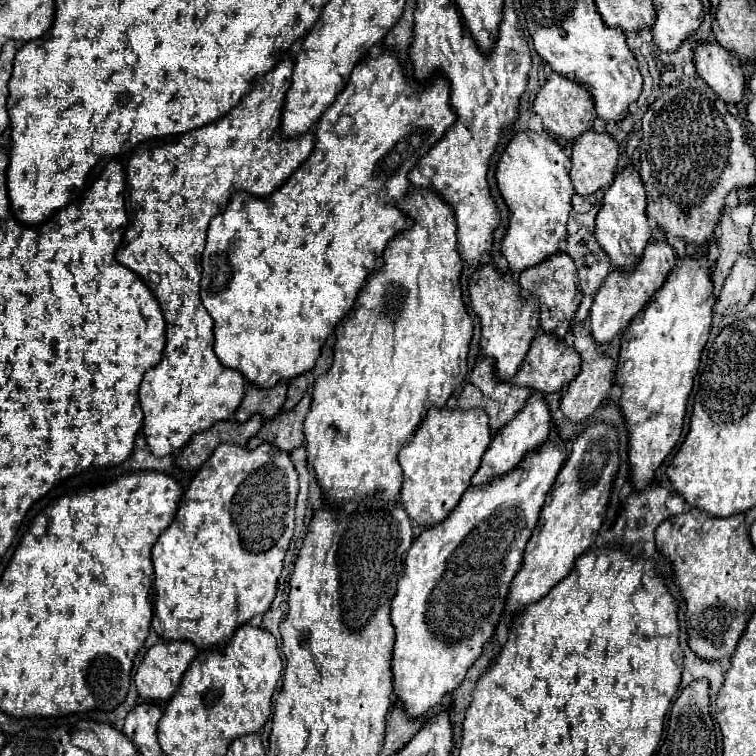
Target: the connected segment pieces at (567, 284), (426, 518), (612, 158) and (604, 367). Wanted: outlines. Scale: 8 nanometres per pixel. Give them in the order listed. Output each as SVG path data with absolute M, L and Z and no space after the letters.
M564 252L554 254L546 262L524 270L520 274L520 288L522 288L522 294L520 294L522 300L528 300L530 296L538 298L542 330L548 332L548 334L554 334L556 338L564 338L566 332L570 330L570 322L572 322L572 318L574 318L576 310L578 310L580 300L582 300L582 292L578 290L578 278L576 278L574 260Z
M482 408L428 410L412 442L406 444L398 454L400 466L404 470L400 504L418 526L422 528L436 526L454 510L462 494L470 488L470 478L478 470L480 460L488 450L490 442L492 434L486 412Z
M588 130L576 138L572 146L572 170L576 194L590 196L602 188L608 188L616 176L618 144L610 134Z
M576 324L572 334L574 334L574 348L582 358L582 368L580 368L580 374L574 378L574 382L568 386L566 394L562 396L560 410L572 424L578 424L578 422L588 420L596 412L596 408L600 408L602 400L608 396L608 392L612 388L612 374L614 374L616 364L606 354L598 354L598 346L596 346L592 334L588 332L586 324Z

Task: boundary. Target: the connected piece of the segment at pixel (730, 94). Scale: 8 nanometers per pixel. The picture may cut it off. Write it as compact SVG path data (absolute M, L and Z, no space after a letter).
M704 42L694 50L694 66L700 78L722 98L726 104L740 104L746 78L738 58L726 52L718 42Z

